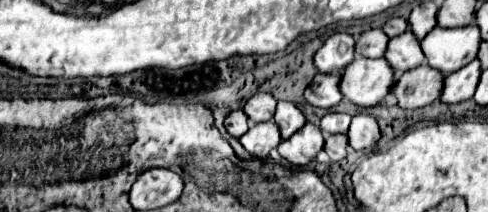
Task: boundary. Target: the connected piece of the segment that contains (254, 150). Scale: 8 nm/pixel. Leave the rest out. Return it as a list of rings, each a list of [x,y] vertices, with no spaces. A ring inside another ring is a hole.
[[[275,121],[253,125],[241,139],[241,145],[257,159],[267,159],[269,151],[281,143],[281,135]]]

